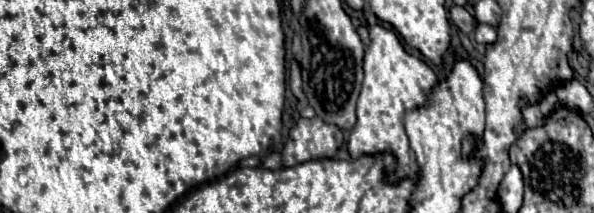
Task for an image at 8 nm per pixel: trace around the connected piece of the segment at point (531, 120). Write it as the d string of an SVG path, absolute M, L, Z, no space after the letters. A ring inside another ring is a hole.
M524 105L524 119L526 119L526 127L542 127L542 123L546 123L544 115L536 105Z

